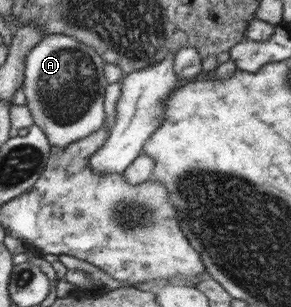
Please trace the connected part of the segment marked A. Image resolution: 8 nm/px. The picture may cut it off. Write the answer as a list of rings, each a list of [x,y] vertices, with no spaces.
[[[43,35],[42,40],[25,58],[25,79],[23,82],[26,106],[32,115],[34,124],[46,134],[50,146],[66,150],[72,142],[78,142],[88,134],[94,134],[105,125],[104,94],[109,85],[103,68],[105,60],[91,46],[68,35]]]

